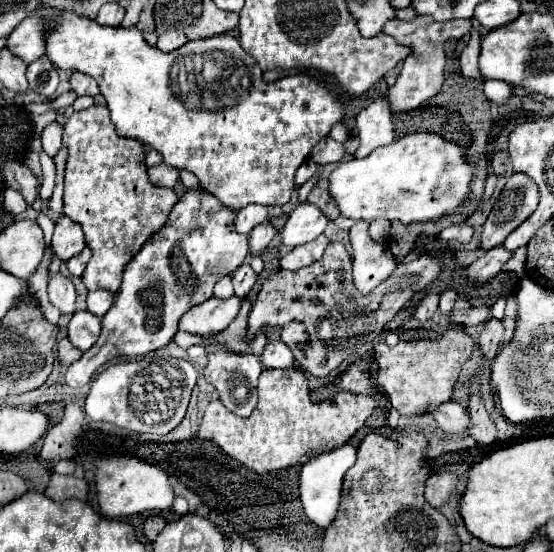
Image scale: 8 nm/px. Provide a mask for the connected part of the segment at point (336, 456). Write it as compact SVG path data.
M340 445L328 453L322 453L314 459L310 459L302 471L300 471L300 501L304 507L306 517L316 523L318 527L326 529L338 511L338 503L340 503L340 491L342 491L342 477L346 475L346 471L354 465L356 461L356 447L352 445Z

